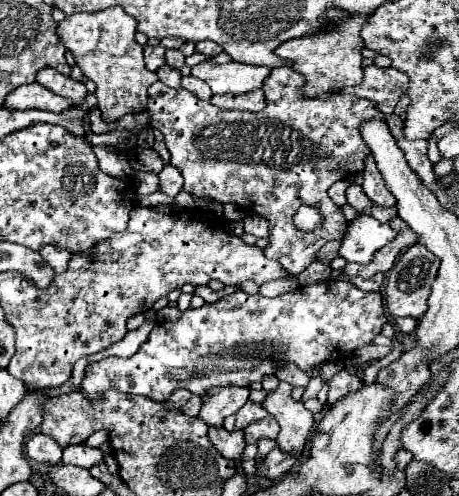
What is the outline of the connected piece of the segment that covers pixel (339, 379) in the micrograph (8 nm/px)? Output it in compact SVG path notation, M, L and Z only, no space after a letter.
M342 368L336 376L332 376L328 382L328 404L334 404L338 398L344 398L344 394L348 394L350 390L358 390L358 386L362 386L362 380L348 372L346 368Z

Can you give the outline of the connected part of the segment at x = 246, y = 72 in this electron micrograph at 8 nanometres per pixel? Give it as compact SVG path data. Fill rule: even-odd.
M200 62L192 66L192 76L204 80L214 94L244 94L264 86L266 78L270 76L270 68L262 66L244 66L236 62L228 64L212 64Z

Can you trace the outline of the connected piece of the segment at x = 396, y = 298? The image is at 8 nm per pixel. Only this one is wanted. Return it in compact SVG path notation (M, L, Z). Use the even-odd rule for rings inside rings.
M422 244L410 246L400 258L396 260L394 268L386 272L386 286L384 286L384 296L386 296L386 308L390 316L410 316L420 320L422 314L426 312L426 302L430 296L430 286L436 278L438 270L438 258L430 254Z

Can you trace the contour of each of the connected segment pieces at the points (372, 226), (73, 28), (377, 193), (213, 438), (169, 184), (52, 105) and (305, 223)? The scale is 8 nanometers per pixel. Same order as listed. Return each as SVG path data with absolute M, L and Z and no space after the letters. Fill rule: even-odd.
M358 216L350 222L338 254L348 262L368 264L374 252L384 248L396 236L398 232L390 224L382 224L372 216Z
M106 8L94 14L74 14L66 16L58 24L60 42L72 50L72 56L80 70L94 80L98 106L106 122L114 122L128 112L146 110L148 88L158 82L156 72L144 66L142 46L132 36L134 18L130 18L122 8Z
M366 158L366 168L363 170L363 191L366 193L366 196L382 206L382 208L390 208L390 206L396 206L396 198L390 194L390 190L386 188L386 182L382 180L382 174L378 172L376 168L376 162L374 158Z
M210 426L210 432L208 432L208 438L210 442L216 446L216 450L220 450L222 456L230 458L230 460L238 460L242 450L244 450L244 432L242 430L224 430L222 426Z
M166 164L164 170L158 174L158 178L160 178L160 190L162 190L164 194L172 196L172 198L174 198L174 196L182 190L182 186L184 186L184 182L182 182L182 172L180 172L176 166L172 166L172 164Z
M38 82L20 86L4 102L4 106L10 108L10 110L30 110L30 108L36 108L36 110L50 110L50 112L64 112L64 110L70 108L70 104L72 102L68 98L64 98L60 94L54 94L52 90L44 88Z
M300 206L298 212L294 214L294 226L302 232L312 232L316 228L320 228L324 222L324 216L320 214L320 210L316 206Z

